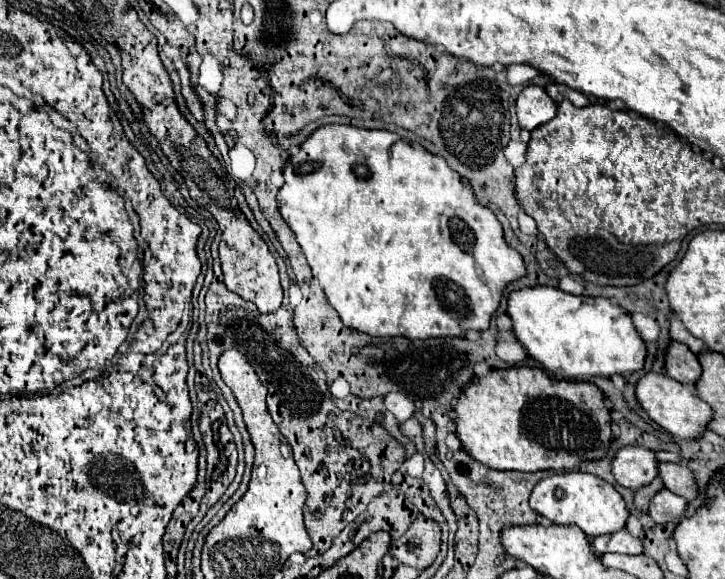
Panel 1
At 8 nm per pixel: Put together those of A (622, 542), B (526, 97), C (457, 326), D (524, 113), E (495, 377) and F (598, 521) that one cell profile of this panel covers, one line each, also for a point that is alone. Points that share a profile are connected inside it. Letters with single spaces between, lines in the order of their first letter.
A
B D
C
E
F

